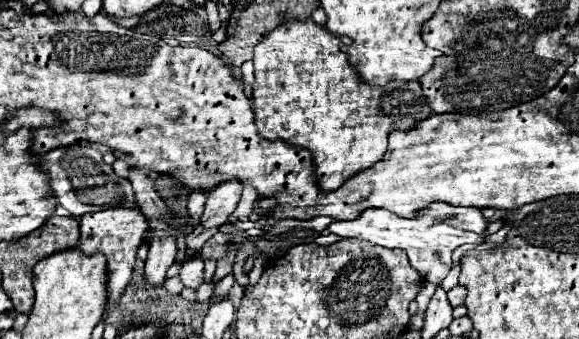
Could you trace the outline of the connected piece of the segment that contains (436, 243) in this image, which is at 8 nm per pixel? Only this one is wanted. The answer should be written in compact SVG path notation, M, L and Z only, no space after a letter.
M432 203L426 211L422 211L414 219L402 219L386 209L366 209L360 217L352 221L334 221L330 225L330 233L336 233L344 239L358 237L370 243L402 249L406 251L410 265L426 277L427 282L440 285L452 267L452 251L460 245L480 245L484 241L486 219L482 211L476 207L452 207L448 203Z

